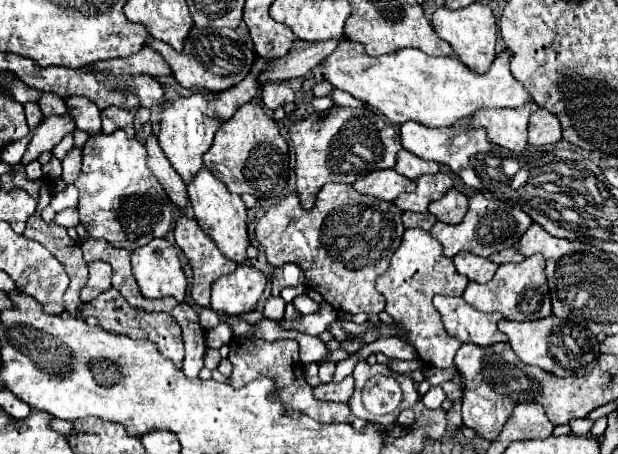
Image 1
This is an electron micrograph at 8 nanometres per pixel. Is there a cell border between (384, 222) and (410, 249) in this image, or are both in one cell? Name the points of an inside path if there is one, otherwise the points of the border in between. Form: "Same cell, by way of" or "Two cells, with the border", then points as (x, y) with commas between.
Two cells, with the border (384, 310), (386, 304), (385, 297), (382, 297), (381, 292), (377, 290), (377, 278), (385, 274), (389, 269), (391, 256), (401, 245), (406, 229)

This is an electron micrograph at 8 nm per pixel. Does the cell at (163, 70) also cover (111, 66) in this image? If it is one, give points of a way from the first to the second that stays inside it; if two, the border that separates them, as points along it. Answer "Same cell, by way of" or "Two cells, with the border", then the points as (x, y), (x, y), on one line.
Same cell, by way of (138, 63)

